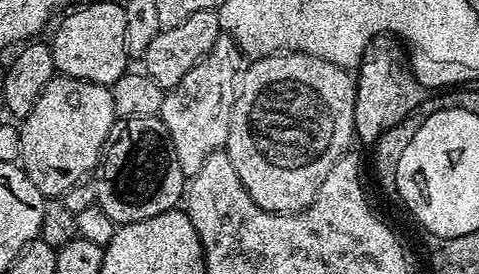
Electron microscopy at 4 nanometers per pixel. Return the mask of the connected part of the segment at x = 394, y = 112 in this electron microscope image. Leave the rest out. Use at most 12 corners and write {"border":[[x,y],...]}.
{"border":[[390,34],[358,66],[355,136],[374,145],[418,113],[423,84]]}

